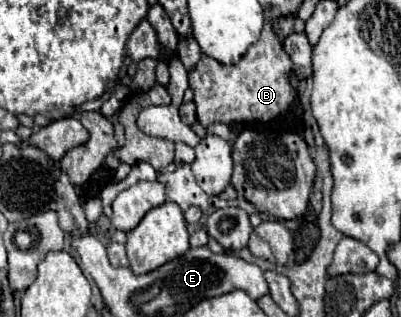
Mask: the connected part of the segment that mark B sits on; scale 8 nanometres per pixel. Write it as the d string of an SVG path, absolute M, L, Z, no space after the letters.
M265 21L263 25L259 41L253 43L243 55L243 59L235 65L223 65L203 53L195 69L189 71L189 87L195 93L197 121L203 127L209 127L213 123L235 125L253 121L273 121L289 109L297 95L289 81L291 69L293 61L283 51L283 43L279 41L279 37L275 37L275 31L271 29L269 21Z

